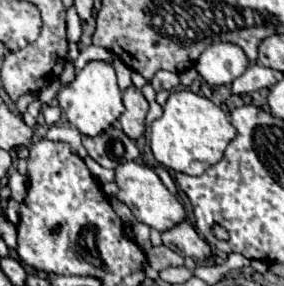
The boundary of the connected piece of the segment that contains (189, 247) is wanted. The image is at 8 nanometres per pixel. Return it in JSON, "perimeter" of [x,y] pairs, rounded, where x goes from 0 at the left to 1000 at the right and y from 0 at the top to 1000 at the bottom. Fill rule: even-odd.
{"perimeter":[[[630,780],[574,815],[574,857],[623,871],[644,899],[680,899],[687,913],[729,913],[743,899],[743,864],[694,822],[694,808],[658,780]]]}

